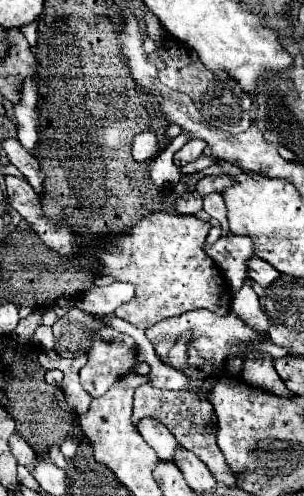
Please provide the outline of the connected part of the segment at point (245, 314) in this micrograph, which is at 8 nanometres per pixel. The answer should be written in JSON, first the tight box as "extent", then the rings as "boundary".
{"extent":[230,280,270,336],"boundary":[[[244,280],[244,286],[232,296],[232,306],[230,306],[230,310],[232,310],[246,326],[250,326],[252,330],[258,330],[258,332],[262,332],[264,336],[268,336],[268,328],[270,328],[268,316],[264,316],[264,310],[260,308],[260,302],[258,302],[258,296],[256,296],[256,292],[250,288],[250,284],[246,284],[246,280]]]}

